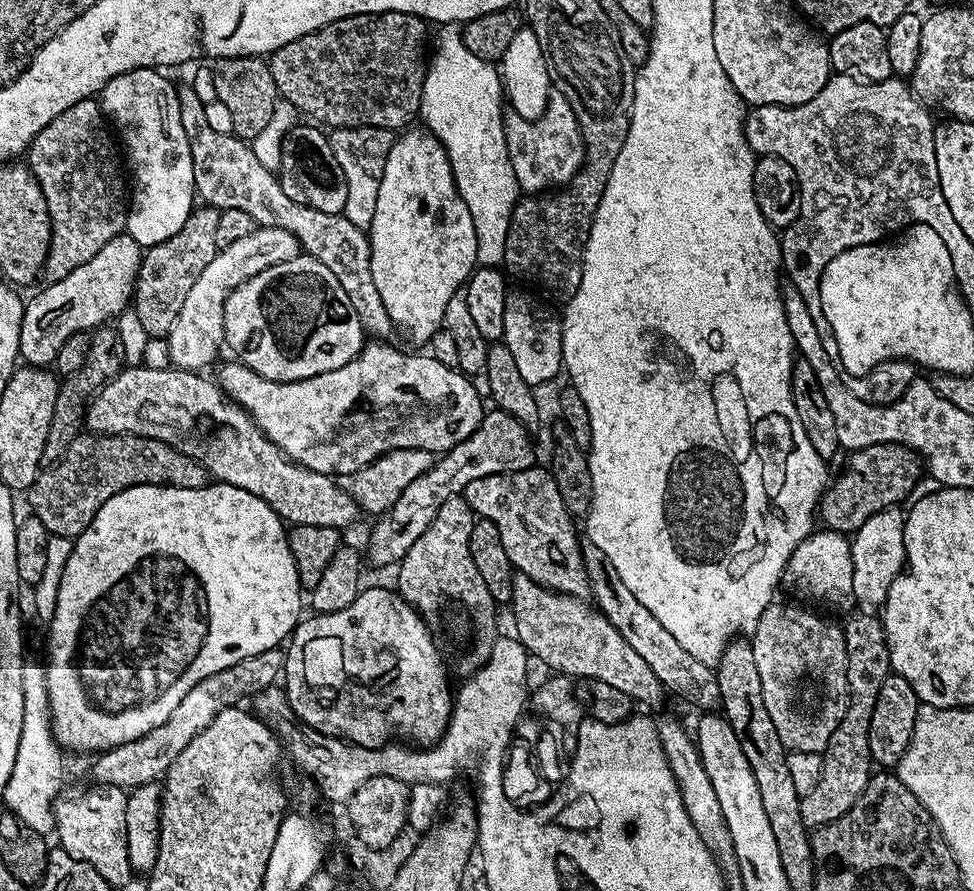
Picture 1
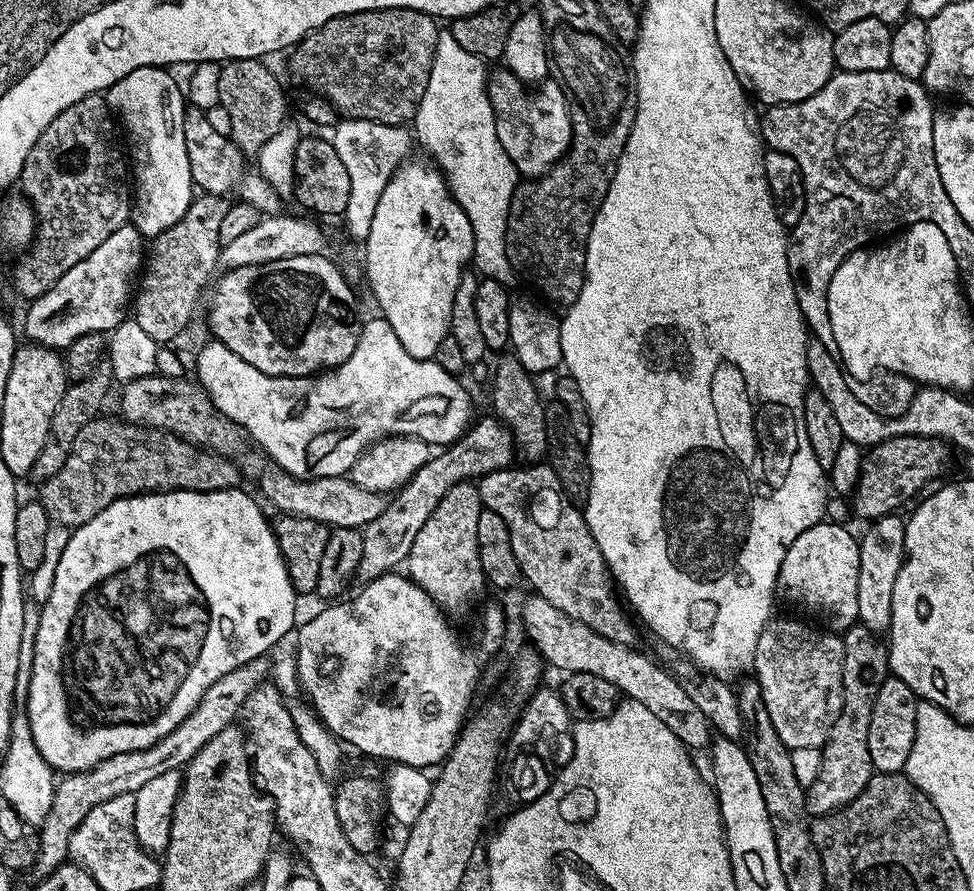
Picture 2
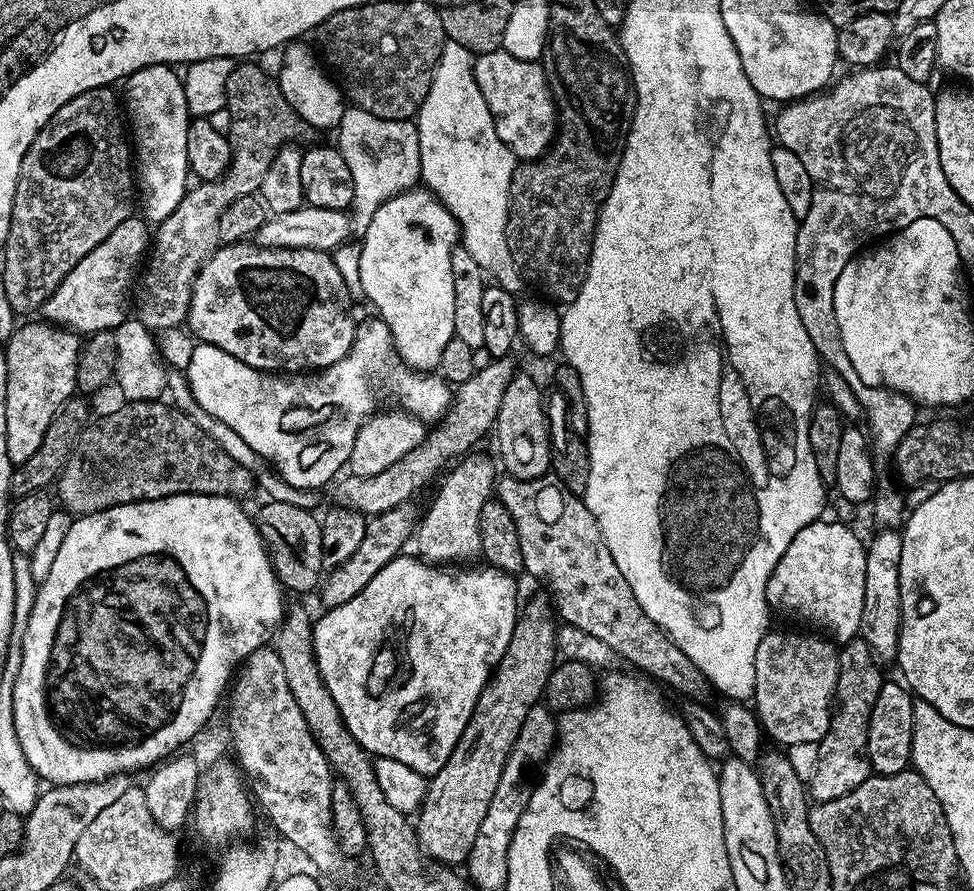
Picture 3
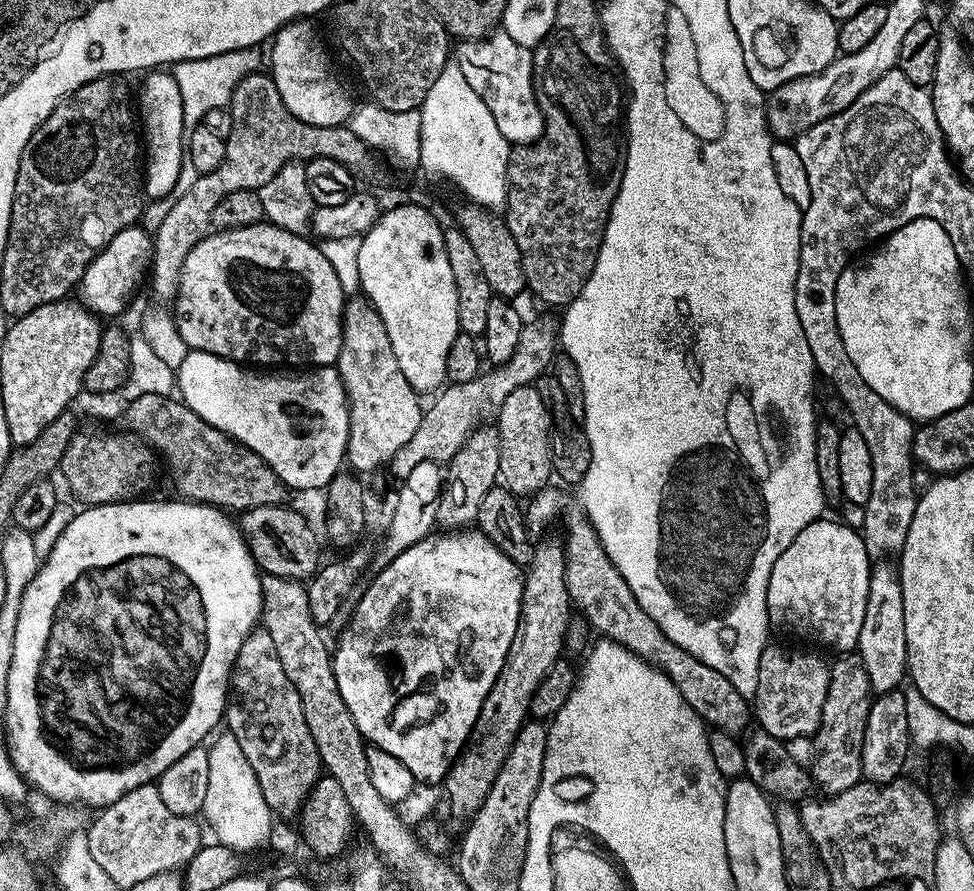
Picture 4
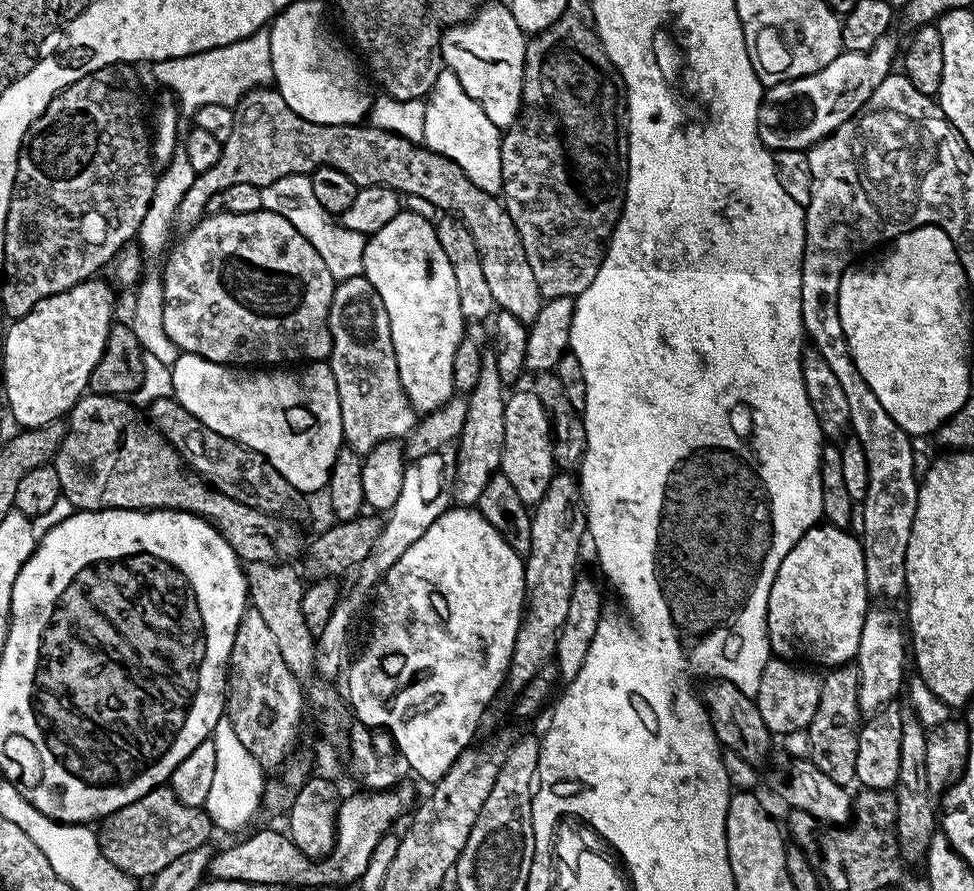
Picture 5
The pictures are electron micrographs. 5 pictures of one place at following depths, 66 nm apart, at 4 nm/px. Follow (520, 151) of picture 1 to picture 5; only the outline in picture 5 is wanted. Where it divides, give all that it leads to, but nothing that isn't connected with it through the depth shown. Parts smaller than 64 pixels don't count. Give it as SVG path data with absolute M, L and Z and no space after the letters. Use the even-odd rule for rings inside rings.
M486 2L466 24L453 24L443 29L440 49L444 68L458 76L462 90L482 106L486 120L507 130L517 123L521 115L523 74L528 40L514 22L514 14L507 3Z

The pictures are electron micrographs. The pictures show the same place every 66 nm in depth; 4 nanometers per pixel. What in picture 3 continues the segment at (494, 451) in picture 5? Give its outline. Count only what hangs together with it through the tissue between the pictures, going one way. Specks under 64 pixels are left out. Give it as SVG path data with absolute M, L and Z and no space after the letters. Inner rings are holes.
M476 454L465 455L455 461L443 473L445 475L444 481L441 482L440 489L437 490L436 497L432 500L432 505L425 510L424 517L421 520L419 517L418 523L415 525L414 535L410 540L410 548L419 559L425 562L431 562L436 566L443 565L445 563L443 560L464 560L460 562L468 562L471 561L468 559L472 555L477 555L480 552L480 515L482 514L482 506L490 499L498 475L496 476L497 465L494 460L494 465L492 465L490 457L474 455Z

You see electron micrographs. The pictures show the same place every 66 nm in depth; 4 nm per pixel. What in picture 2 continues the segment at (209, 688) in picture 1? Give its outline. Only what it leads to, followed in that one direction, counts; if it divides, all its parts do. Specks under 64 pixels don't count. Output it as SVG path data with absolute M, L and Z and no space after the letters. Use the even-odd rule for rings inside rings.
M259 656L250 662L239 664L237 668L230 670L230 674L222 674L222 678L214 682L214 686L206 693L196 711L183 724L170 730L166 738L154 742L154 746L146 750L116 754L114 758L106 758L106 762L85 772L67 773L57 783L50 814L46 814L43 824L38 828L40 856L35 862L35 871L40 871L40 874L53 872L69 859L70 838L82 822L82 818L86 818L86 814L94 810L94 806L115 796L135 794L139 788L146 786L146 782L158 778L158 774L166 774L166 770L180 770L187 766L198 754L198 750L202 750L202 746L206 746L206 742L214 738L214 734L228 728L235 721L232 719L235 716L237 719L241 715L246 698L250 696L250 690L269 679L268 662L268 656Z

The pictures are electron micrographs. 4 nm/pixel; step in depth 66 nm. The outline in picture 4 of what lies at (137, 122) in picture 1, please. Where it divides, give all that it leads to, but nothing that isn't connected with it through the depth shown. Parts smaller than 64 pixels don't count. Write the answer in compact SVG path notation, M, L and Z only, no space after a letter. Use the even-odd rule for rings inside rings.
M152 70L143 77L138 96L138 124L142 129L142 192L160 200L177 191L180 171L186 168L186 129L182 118L182 94L171 71ZM148 76L148 77L147 77ZM176 188L176 189L175 189ZM173 191L173 192L172 192ZM172 192L172 193L171 193Z

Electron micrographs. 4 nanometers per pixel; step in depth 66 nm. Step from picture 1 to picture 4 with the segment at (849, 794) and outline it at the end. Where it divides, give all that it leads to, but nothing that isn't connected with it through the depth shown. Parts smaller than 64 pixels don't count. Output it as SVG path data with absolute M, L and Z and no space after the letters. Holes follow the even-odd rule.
M853 650L846 652L837 655L835 659L836 661L834 659L831 661L828 670L828 673L830 674L830 686L826 690L826 706L822 706L822 718L820 719L820 725L818 726L818 730L816 731L814 737L814 750L816 753L814 754L814 758L812 759L812 763L810 765L810 771L812 773L815 787L817 789L821 788L821 790L824 791L821 793L827 794L828 796L837 796L846 790L850 790L850 786L859 784L864 775L864 771L862 770L862 738L866 738L866 718L870 714L870 706L872 705L872 701L874 699L872 683L870 682L870 674L866 674L866 666L862 662L859 651Z

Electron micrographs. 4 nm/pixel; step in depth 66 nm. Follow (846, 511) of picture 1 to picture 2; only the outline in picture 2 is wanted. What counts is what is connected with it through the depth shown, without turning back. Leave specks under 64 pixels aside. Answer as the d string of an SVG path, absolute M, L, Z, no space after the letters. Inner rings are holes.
M891 436L889 440L871 445L865 452L868 453L860 464L860 477L852 496L852 508L864 522L895 513L900 510L896 508L902 507L907 500L915 501L921 495L923 484L941 479L939 476L947 470L954 455L945 441L935 440L932 436Z

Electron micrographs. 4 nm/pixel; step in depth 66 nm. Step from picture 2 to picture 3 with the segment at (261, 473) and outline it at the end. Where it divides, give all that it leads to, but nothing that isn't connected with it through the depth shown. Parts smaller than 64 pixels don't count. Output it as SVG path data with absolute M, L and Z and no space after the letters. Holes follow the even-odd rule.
M511 355L489 359L488 365L477 367L476 373L469 380L462 382L455 389L452 406L446 415L427 433L423 444L419 444L406 458L394 462L390 470L373 476L345 475L335 481L331 489L337 505L347 506L354 512L360 512L365 518L377 516L399 504L409 503L412 495L424 484L428 474L445 469L448 465L469 453L484 435L491 433L496 426L498 406L502 406L502 394L510 386L512 377L517 375L518 368Z

